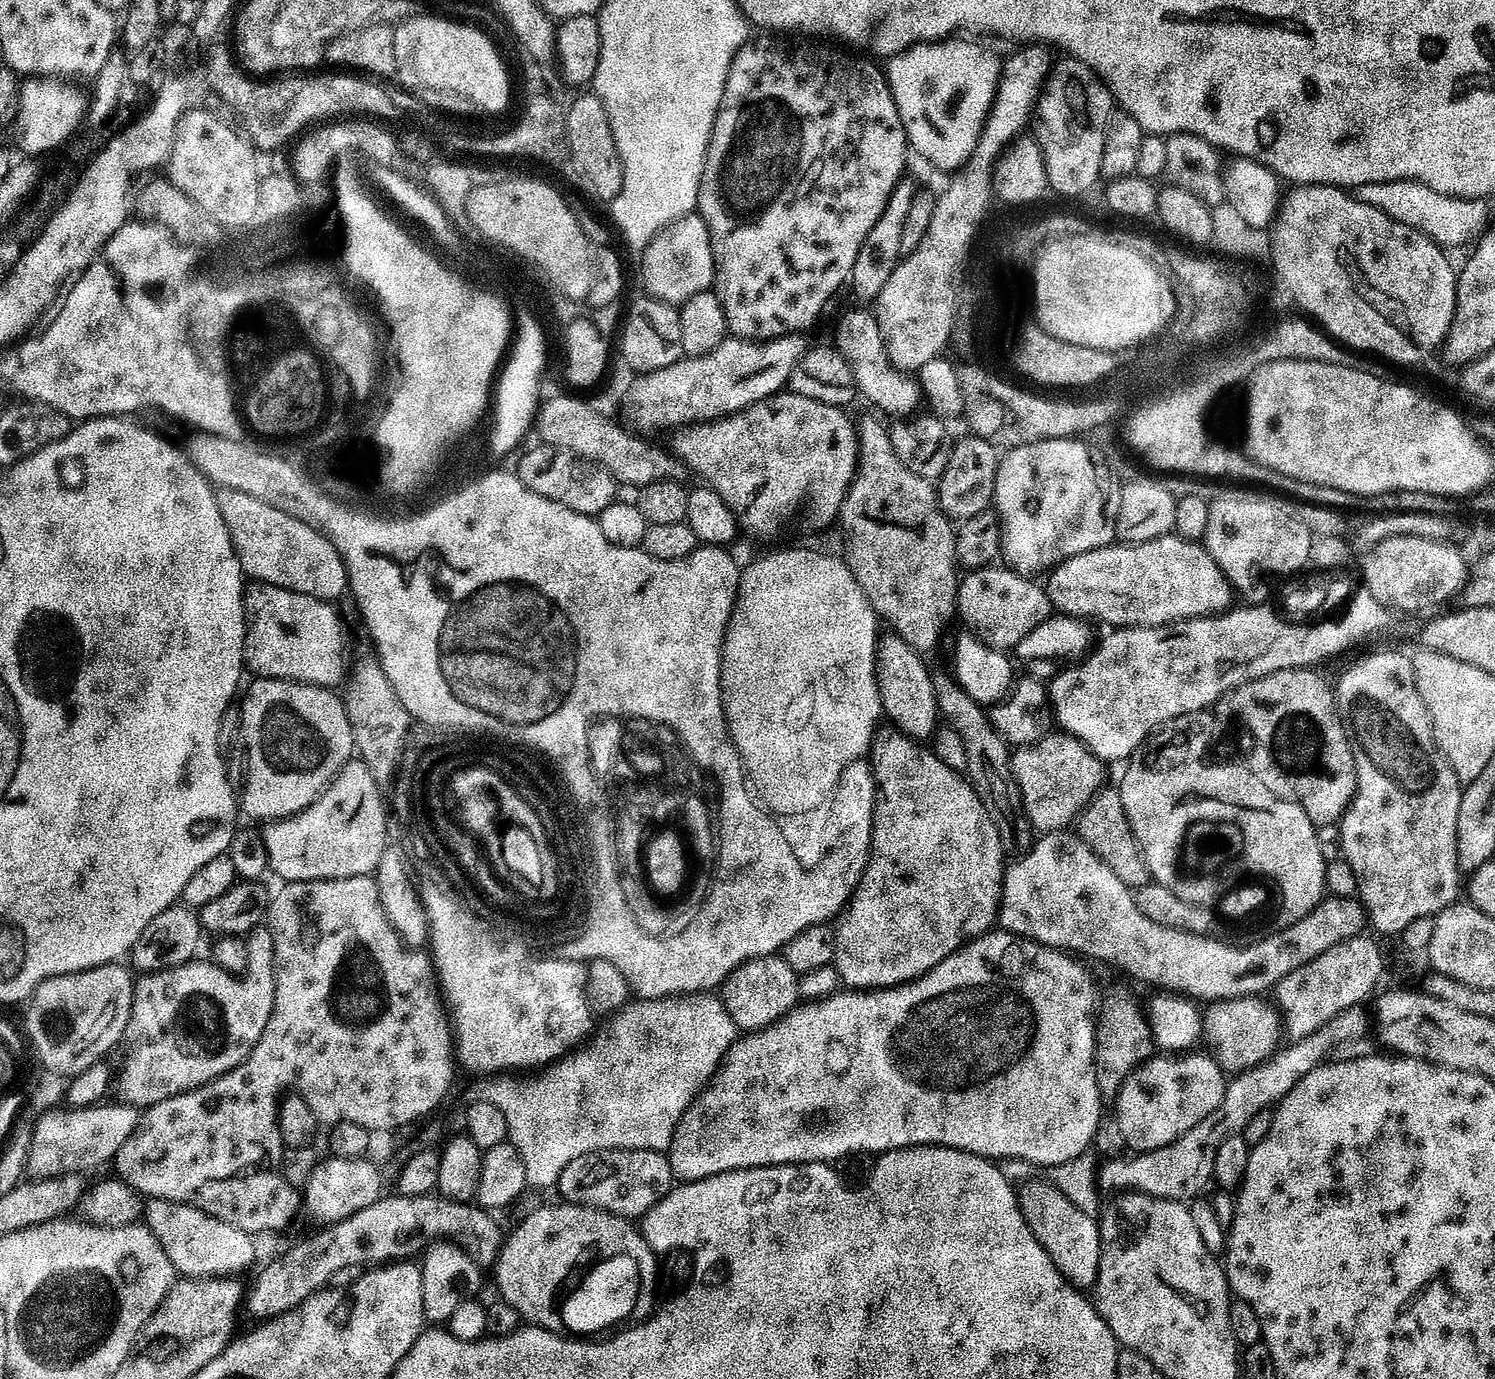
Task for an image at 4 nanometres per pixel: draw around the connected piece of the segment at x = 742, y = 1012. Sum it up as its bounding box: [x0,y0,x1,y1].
[722,955,801,1033]

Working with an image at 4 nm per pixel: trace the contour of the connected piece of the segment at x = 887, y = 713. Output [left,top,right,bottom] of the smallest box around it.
[876,642,942,742]

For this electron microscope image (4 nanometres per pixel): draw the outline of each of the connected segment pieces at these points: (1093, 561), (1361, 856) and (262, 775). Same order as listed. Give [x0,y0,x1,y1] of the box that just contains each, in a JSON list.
[[1055,536,1234,630],[1338,742,1462,937],[240,678,356,822]]

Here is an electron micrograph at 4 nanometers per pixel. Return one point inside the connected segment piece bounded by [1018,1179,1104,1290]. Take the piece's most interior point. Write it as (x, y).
(1072, 1238)

